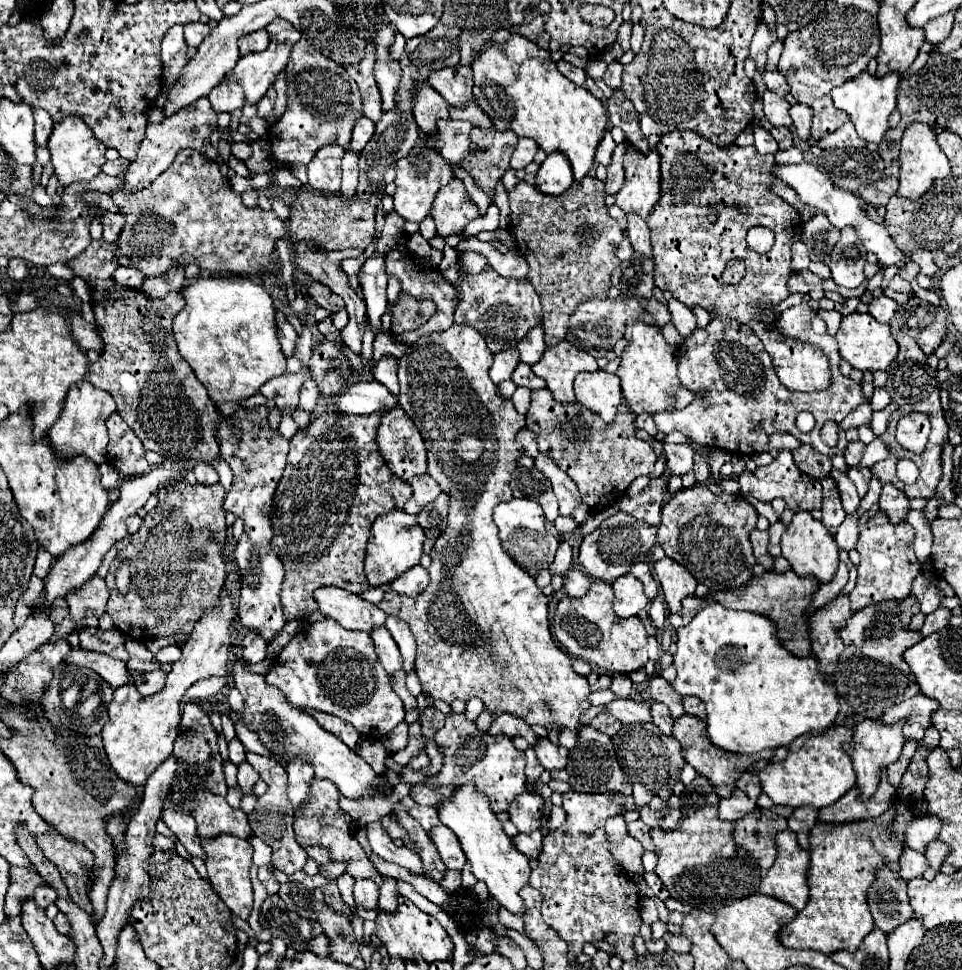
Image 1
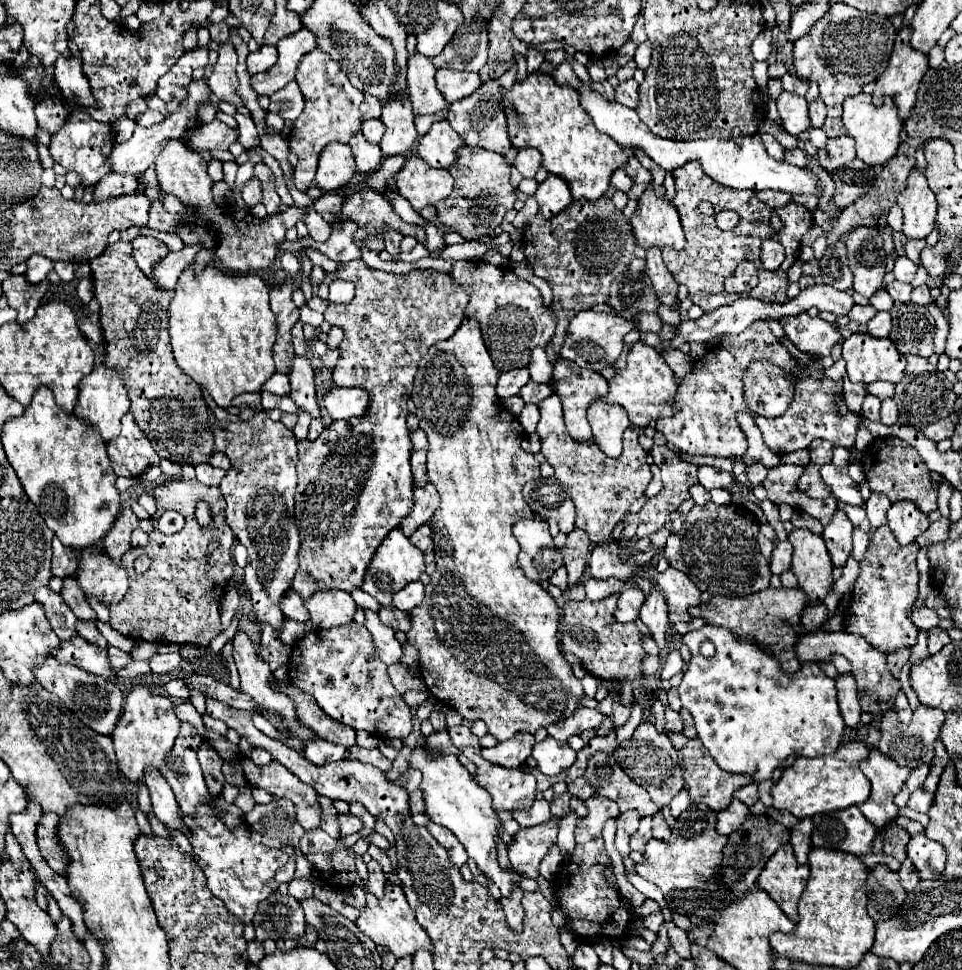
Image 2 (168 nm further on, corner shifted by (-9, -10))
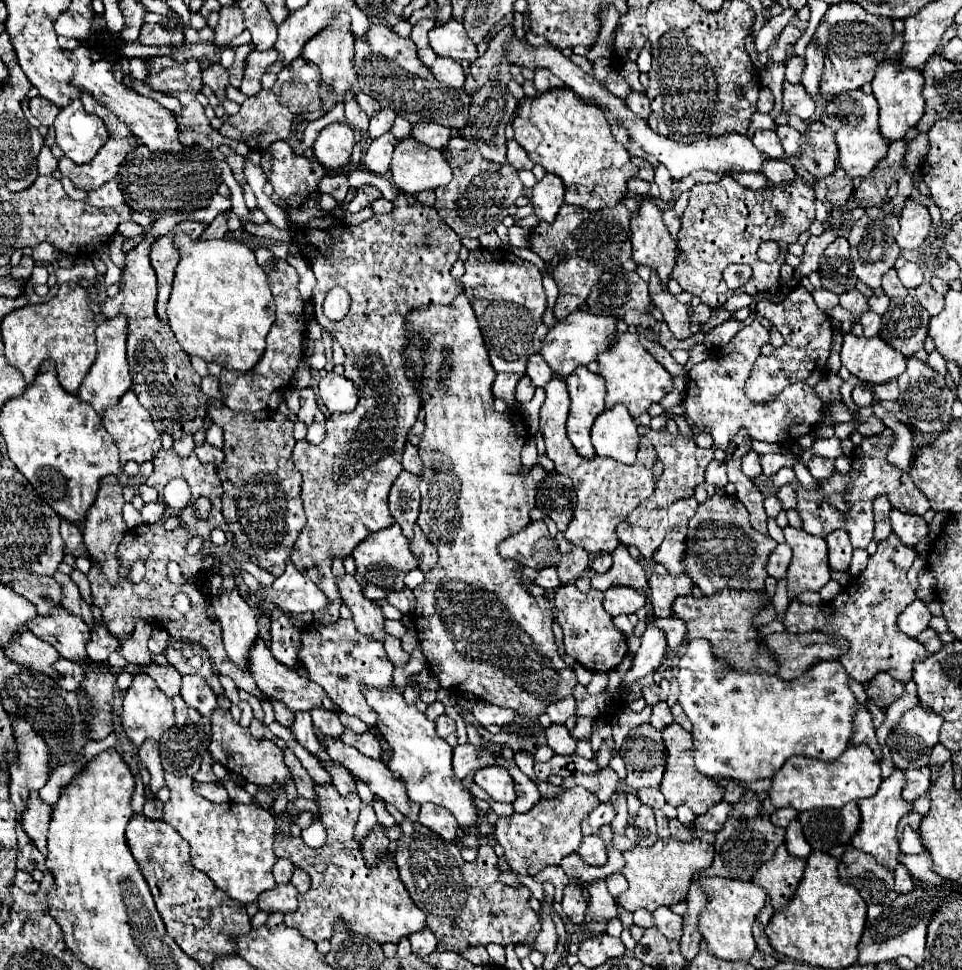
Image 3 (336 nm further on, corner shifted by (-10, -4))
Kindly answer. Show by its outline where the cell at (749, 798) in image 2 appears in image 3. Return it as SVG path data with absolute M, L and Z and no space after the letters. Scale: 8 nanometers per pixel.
M723 779L723 781L719 781L719 785L723 787L723 801L727 801L727 803L737 803L739 799L741 799L741 793L745 791L737 781L729 781L729 779Z

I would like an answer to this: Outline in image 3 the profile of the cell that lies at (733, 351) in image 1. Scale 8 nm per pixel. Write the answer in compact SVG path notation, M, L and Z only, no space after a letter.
M755 319L751 325L743 327L725 347L715 349L703 363L693 365L689 371L687 393L683 401L685 411L693 425L703 423L711 429L717 449L727 449L733 433L737 433L739 427L745 427L757 441L785 445L785 441L805 435L821 419L823 403L805 383L795 383L785 388L771 403L755 403L745 395L743 385L749 377L751 365L759 357L761 345L765 343L769 343L769 331Z

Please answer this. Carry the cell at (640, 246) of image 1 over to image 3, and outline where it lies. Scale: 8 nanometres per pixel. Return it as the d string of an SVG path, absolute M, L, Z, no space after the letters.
M651 273L649 279L649 295L655 303L655 307L663 313L663 321L671 329L671 333L677 339L689 339L691 337L691 321L687 313L687 305L679 303L675 295L671 295L667 289L661 289L661 283L657 281L657 273Z

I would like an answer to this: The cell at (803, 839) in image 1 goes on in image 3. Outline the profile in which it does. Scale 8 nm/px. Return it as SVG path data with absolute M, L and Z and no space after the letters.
M797 819L791 821L789 827L787 827L785 847L787 847L787 851L789 851L791 855L803 857L803 859L809 857L809 853L811 853L811 847L809 847L809 843L807 843L805 837L803 837L803 833L801 833L801 823L799 823Z

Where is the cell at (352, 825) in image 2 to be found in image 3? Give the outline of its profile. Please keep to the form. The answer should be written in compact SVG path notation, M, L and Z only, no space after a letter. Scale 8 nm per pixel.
M315 783L315 793L319 801L319 817L327 833L326 842L319 849L307 847L301 837L293 837L289 831L289 813L275 817L275 843L273 851L277 857L287 857L301 867L311 877L311 889L299 895L299 907L295 913L287 915L285 925L301 929L307 939L321 941L333 937L333 923L343 921L347 931L367 935L377 943L395 943L407 937L415 929L425 927L425 913L409 897L393 853L381 853L375 865L367 865L361 855L361 847L354 839L355 825L359 817L361 799L357 793L339 795L339 791L329 785Z

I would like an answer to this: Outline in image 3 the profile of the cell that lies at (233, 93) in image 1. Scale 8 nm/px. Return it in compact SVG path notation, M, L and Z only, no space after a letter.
M233 1L231 5L223 5L219 9L219 25L215 27L215 39L217 45L223 45L227 41L231 41L233 37L237 37L243 31L243 11L239 7L237 1Z

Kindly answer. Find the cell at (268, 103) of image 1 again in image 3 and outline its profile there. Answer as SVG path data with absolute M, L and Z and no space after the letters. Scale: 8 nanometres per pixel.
M301 55L295 57L277 77L271 87L279 101L295 115L311 113L321 109L321 73L319 67L305 61Z

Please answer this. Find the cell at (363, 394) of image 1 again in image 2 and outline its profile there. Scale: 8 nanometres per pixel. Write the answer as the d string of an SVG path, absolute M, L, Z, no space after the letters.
M332 387L324 395L324 407L332 419L362 417L368 413L370 395L364 389L342 389Z

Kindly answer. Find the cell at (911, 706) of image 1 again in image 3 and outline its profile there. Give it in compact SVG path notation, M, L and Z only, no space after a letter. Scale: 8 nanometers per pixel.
M919 705L909 709L887 737L893 761L899 769L917 769L929 765L929 753L939 743L943 717L929 713Z

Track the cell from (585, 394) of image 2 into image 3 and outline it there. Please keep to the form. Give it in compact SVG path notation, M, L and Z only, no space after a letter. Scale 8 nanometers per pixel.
M587 367L577 369L569 377L565 377L571 395L571 411L567 419L567 435L577 453L583 459L593 459L595 449L591 445L591 425L605 411L605 381L587 371Z

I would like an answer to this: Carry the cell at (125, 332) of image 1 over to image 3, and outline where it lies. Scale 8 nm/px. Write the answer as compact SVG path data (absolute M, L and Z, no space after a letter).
M141 239L139 245L127 253L127 267L121 277L121 293L117 297L107 299L101 305L101 313L105 319L113 319L117 313L125 313L129 317L129 339L127 339L127 359L133 375L133 391L145 409L151 411L151 417L161 433L171 433L179 439L185 433L195 433L203 427L203 419L207 415L209 397L201 391L201 375L191 367L189 355L181 349L175 333L169 325L161 323L155 313L157 299L157 279L155 269L151 267L151 245L157 239Z

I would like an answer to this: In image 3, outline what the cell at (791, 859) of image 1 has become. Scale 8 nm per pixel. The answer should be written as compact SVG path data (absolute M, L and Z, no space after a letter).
M779 845L777 853L765 865L761 865L751 881L767 891L773 909L781 909L793 897L803 871L805 859L789 855L785 845Z

